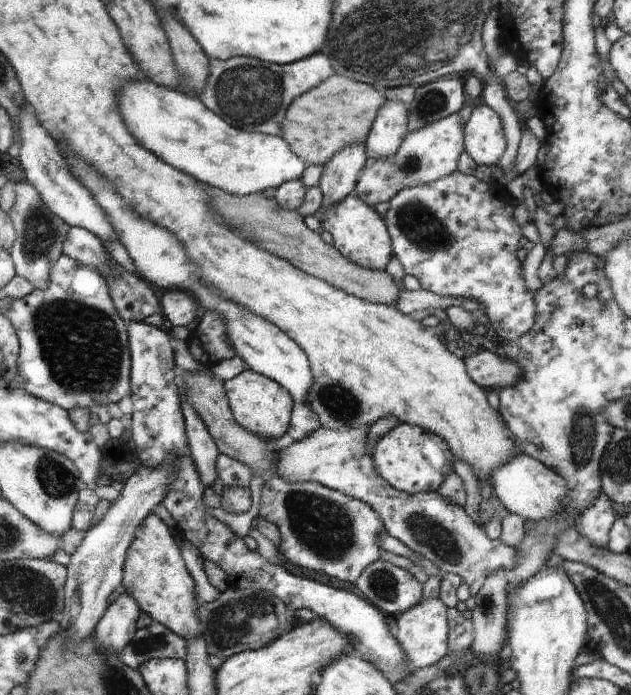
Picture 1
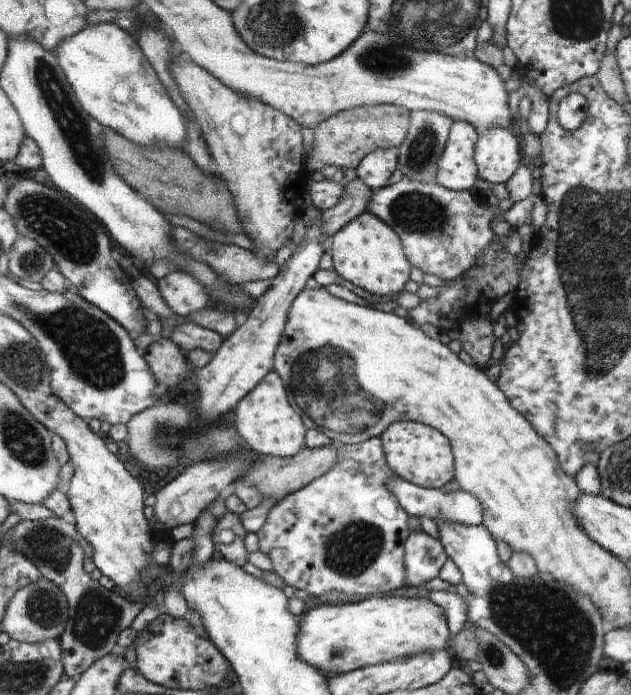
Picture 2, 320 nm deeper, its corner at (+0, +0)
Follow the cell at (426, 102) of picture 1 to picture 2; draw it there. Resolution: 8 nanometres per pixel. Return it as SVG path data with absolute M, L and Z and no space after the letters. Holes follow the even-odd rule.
M411 111L407 137L396 148L399 151L396 169L410 180L437 184L439 160L444 152L453 122L446 115L434 111Z

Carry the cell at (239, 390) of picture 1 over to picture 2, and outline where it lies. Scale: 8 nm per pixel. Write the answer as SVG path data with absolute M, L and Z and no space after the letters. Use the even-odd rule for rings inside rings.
M272 370L253 388L235 407L234 426L243 441L259 455L273 457L291 457L305 446L305 427L301 419L287 399L280 375Z

